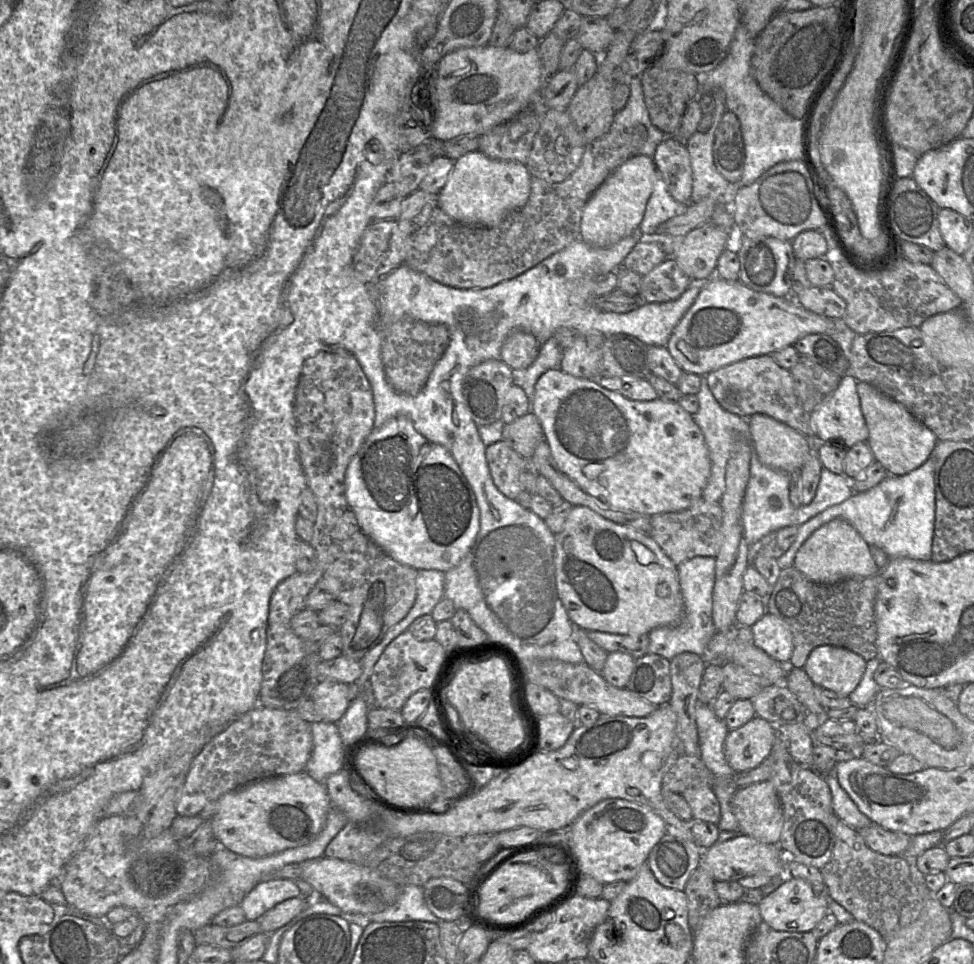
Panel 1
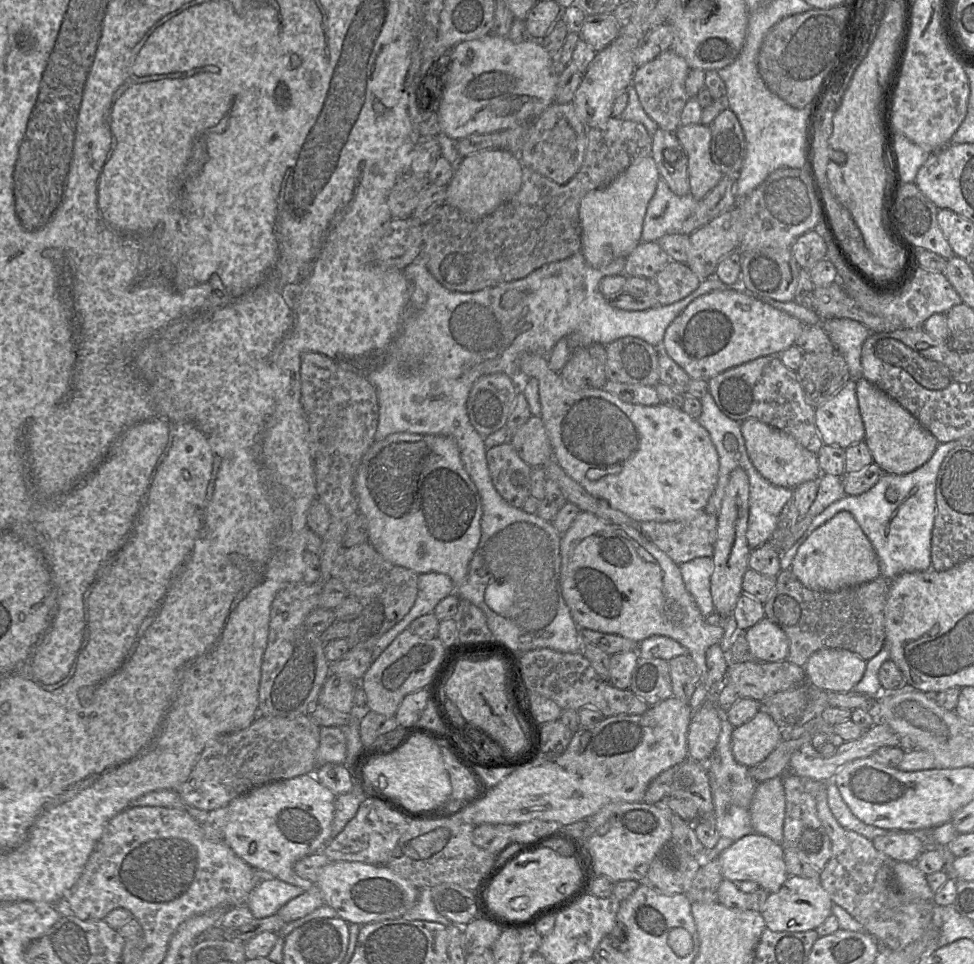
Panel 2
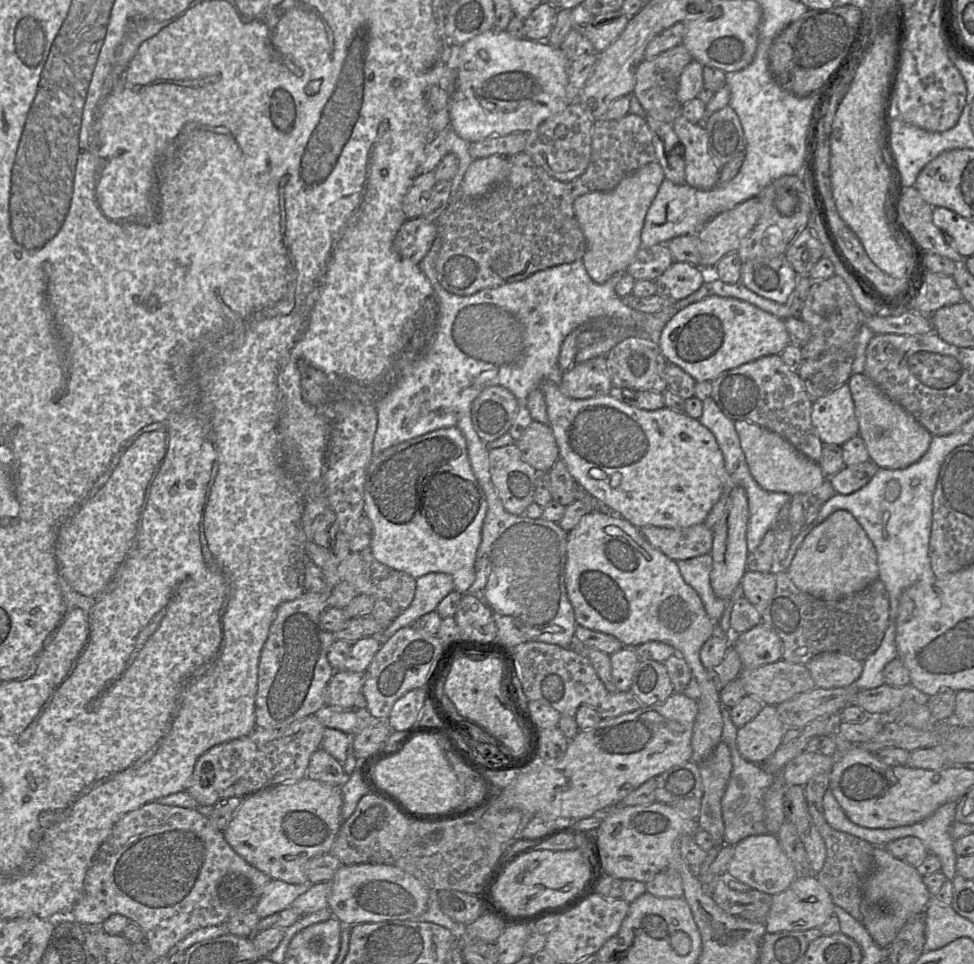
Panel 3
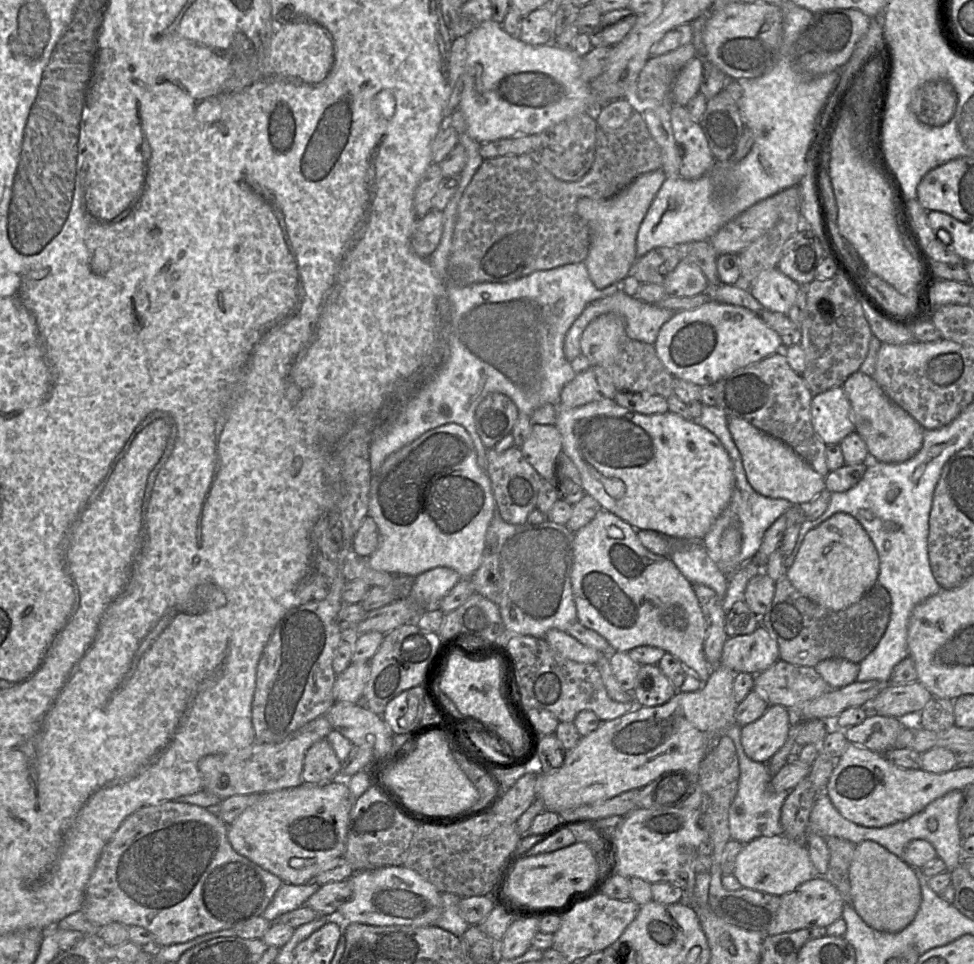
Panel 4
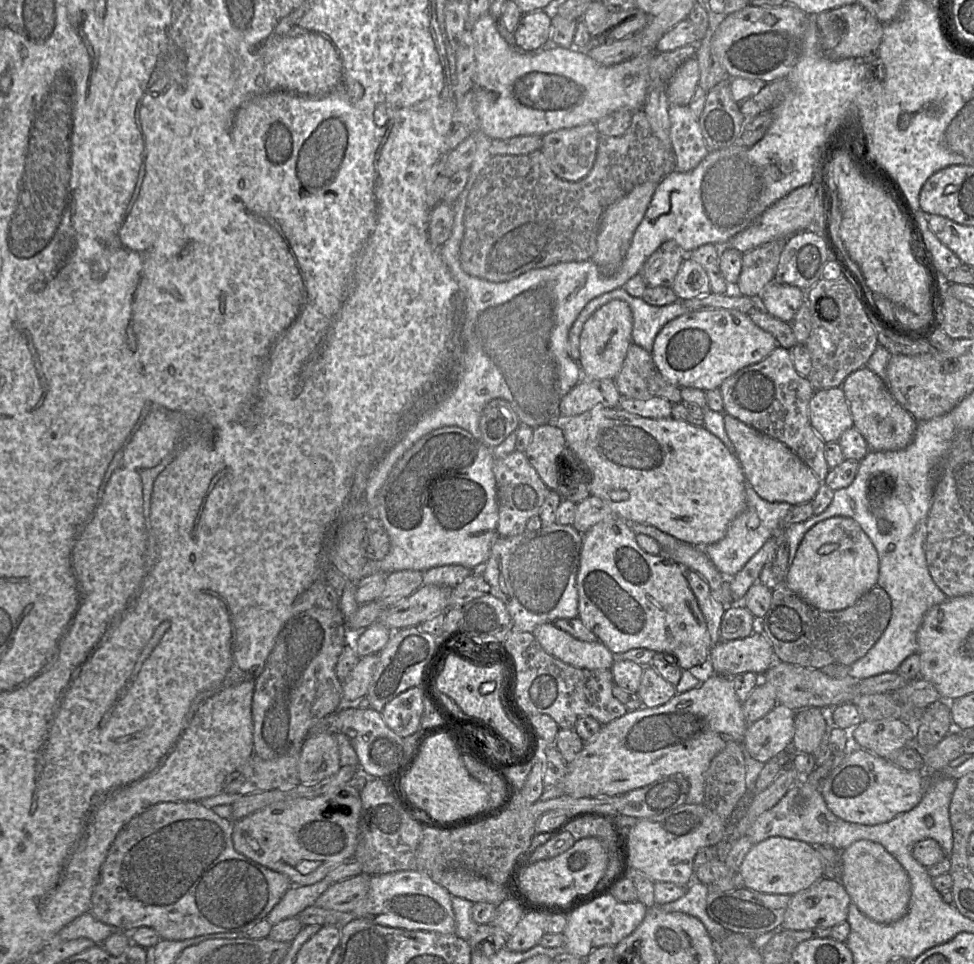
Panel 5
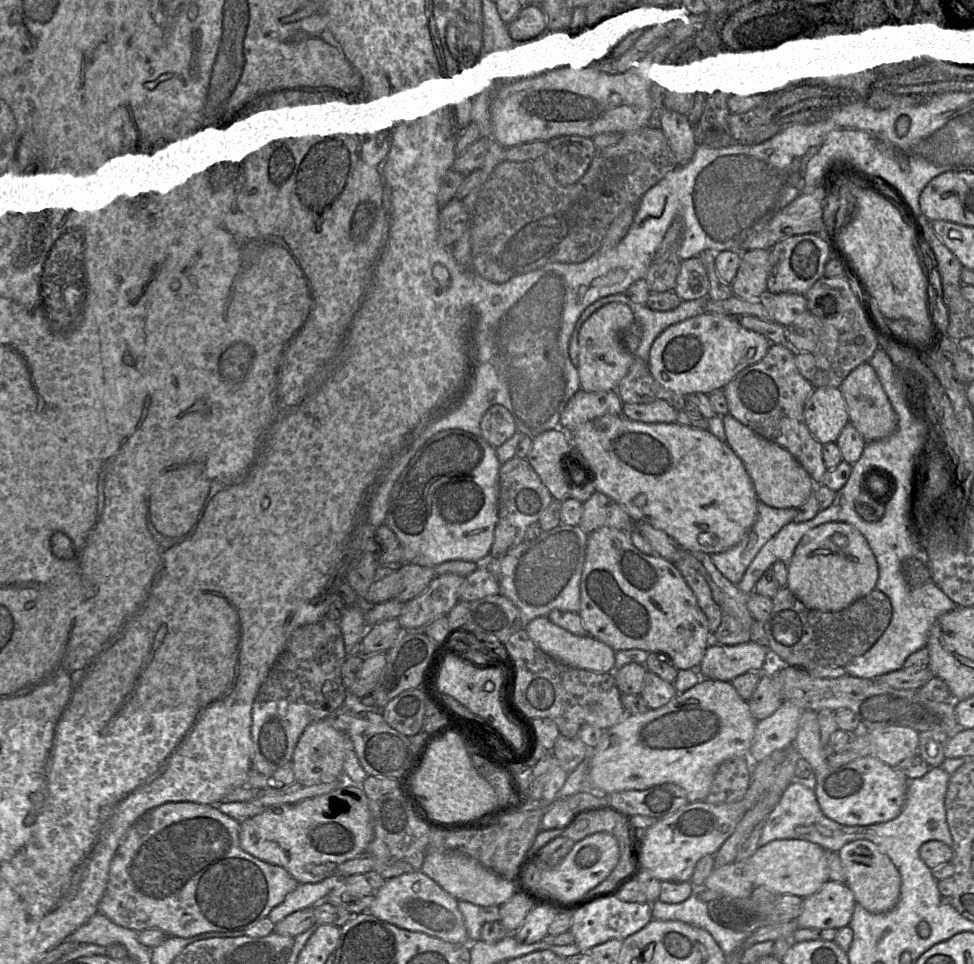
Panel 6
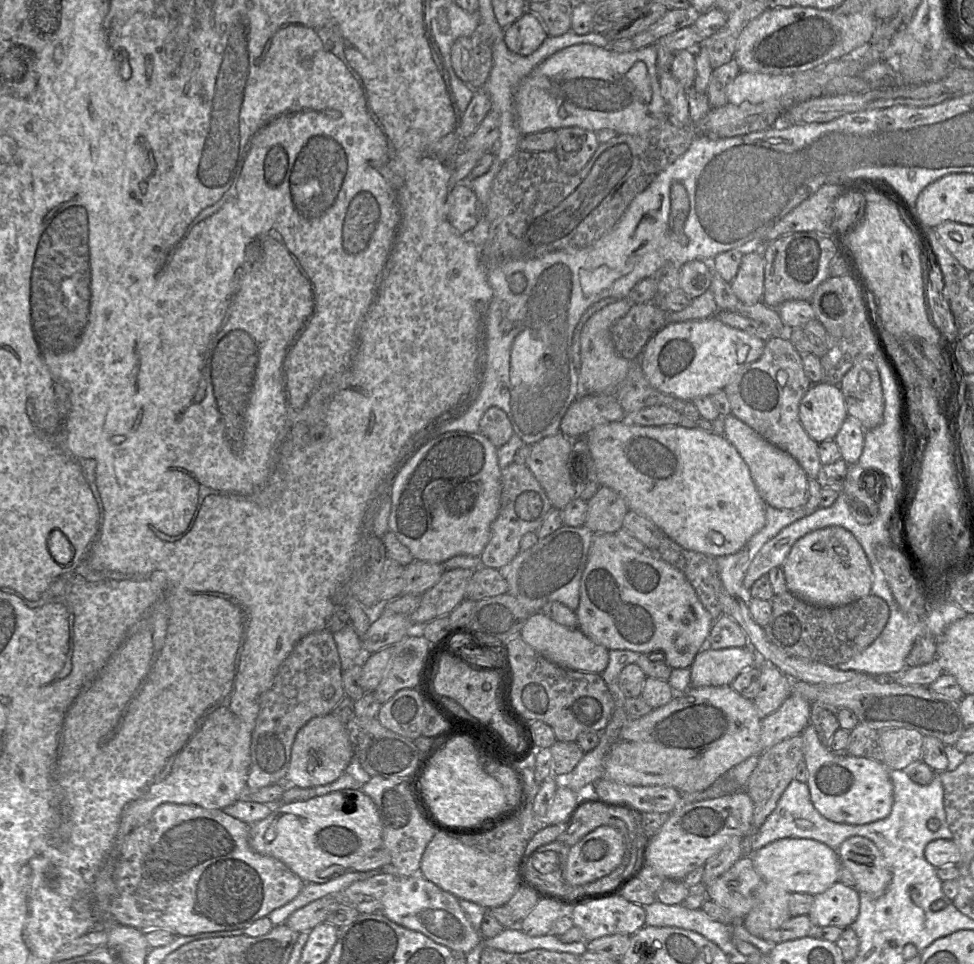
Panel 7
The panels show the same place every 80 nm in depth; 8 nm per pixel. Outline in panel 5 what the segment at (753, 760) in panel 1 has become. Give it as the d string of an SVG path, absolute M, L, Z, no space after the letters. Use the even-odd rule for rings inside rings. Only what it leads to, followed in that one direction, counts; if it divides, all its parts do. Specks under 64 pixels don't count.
M777 704L768 714L748 724L743 747L754 760L766 763L791 748L796 711Z

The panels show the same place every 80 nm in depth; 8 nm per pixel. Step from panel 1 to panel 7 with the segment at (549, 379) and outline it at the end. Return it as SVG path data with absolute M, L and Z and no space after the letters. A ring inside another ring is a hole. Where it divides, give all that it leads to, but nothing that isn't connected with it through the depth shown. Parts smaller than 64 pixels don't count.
M629 421L612 422L598 425L589 431L585 438L596 468L597 481L600 486L607 486L621 495L629 510L645 516L652 521L663 533L671 538L686 550L703 553L712 557L731 555L738 552L749 539L758 533L766 522L767 504L761 498L752 480L748 465L739 454L737 449L730 443L724 435L714 432L707 432L697 429L684 428L681 425L675 426L640 426Z

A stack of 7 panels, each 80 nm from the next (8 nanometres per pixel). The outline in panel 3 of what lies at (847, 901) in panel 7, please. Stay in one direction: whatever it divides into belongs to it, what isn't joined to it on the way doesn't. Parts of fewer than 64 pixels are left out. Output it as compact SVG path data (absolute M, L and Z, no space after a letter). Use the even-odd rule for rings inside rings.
M815 874L799 875L783 892L772 896L765 921L766 932L804 931L822 926L834 914L835 904Z

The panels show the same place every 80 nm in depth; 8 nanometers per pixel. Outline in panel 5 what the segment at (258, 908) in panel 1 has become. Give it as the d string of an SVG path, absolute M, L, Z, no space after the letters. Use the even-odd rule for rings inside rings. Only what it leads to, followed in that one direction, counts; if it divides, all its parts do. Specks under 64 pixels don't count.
M324 878L311 885L292 885L267 915L267 920L274 925L284 919L296 917L305 908L314 905L331 884L329 879Z

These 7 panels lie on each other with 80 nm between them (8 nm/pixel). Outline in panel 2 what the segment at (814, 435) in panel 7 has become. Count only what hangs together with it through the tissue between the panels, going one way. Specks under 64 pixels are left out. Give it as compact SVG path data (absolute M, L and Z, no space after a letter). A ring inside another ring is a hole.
M850 379L833 397L815 408L815 425L825 445L848 448L864 440L865 429L856 395L856 379Z

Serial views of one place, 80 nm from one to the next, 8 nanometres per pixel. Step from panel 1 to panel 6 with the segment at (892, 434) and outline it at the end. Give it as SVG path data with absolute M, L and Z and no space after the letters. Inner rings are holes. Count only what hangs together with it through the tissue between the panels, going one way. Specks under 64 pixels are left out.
M864 362L854 368L839 386L845 399L849 422L859 431L865 441L881 440L897 428L897 415L887 397L875 369Z

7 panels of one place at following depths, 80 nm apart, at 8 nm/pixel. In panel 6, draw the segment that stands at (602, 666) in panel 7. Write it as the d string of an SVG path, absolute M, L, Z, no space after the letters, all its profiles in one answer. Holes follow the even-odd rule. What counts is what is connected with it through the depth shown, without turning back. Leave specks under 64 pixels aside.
M537 617L524 629L529 637L550 657L573 668L596 673L612 673L615 651L590 635L578 636L552 623L547 617Z

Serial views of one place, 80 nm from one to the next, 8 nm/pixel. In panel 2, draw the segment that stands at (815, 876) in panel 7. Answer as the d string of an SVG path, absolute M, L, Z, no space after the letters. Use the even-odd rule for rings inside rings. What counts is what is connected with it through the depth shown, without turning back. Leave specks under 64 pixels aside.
M751 833L734 841L718 856L724 879L730 881L753 881L768 893L778 891L788 879L783 847L761 834Z

